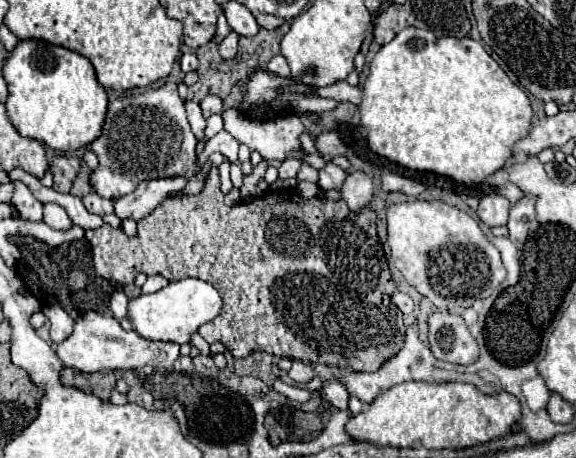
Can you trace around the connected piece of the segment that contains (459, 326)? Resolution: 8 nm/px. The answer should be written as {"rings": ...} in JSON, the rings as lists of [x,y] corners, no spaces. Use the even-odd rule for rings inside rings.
{"rings":[[[433,314],[429,318],[429,344],[433,356],[445,362],[473,364],[479,358],[477,342],[459,314]]]}

